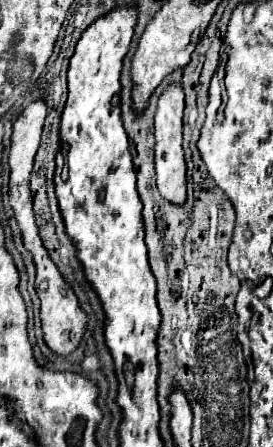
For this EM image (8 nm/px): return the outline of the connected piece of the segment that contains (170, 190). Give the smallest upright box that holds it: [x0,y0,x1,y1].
[156,84,186,204]

